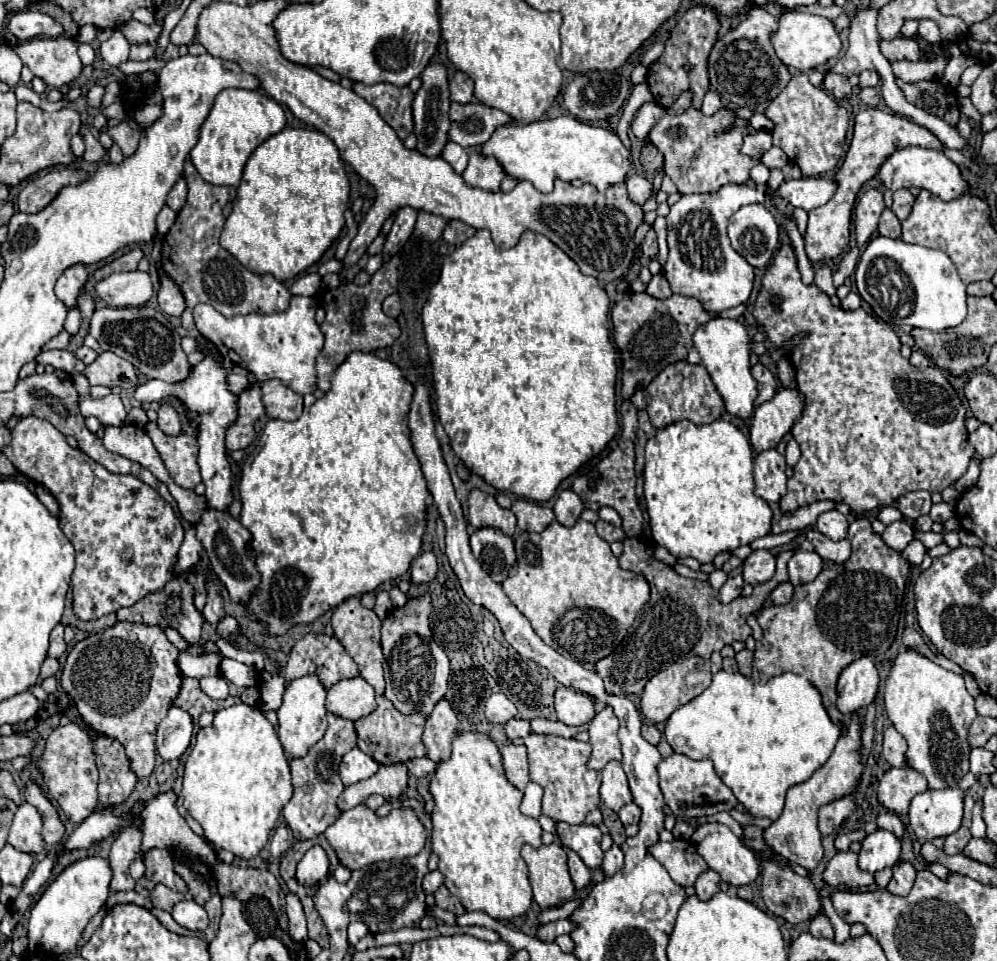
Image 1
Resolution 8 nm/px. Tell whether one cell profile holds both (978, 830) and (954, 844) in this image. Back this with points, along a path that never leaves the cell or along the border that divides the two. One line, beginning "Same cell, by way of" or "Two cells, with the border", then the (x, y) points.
Two cells, with the border (972, 838), (970, 828), (972, 825), (972, 810), (976, 802)

